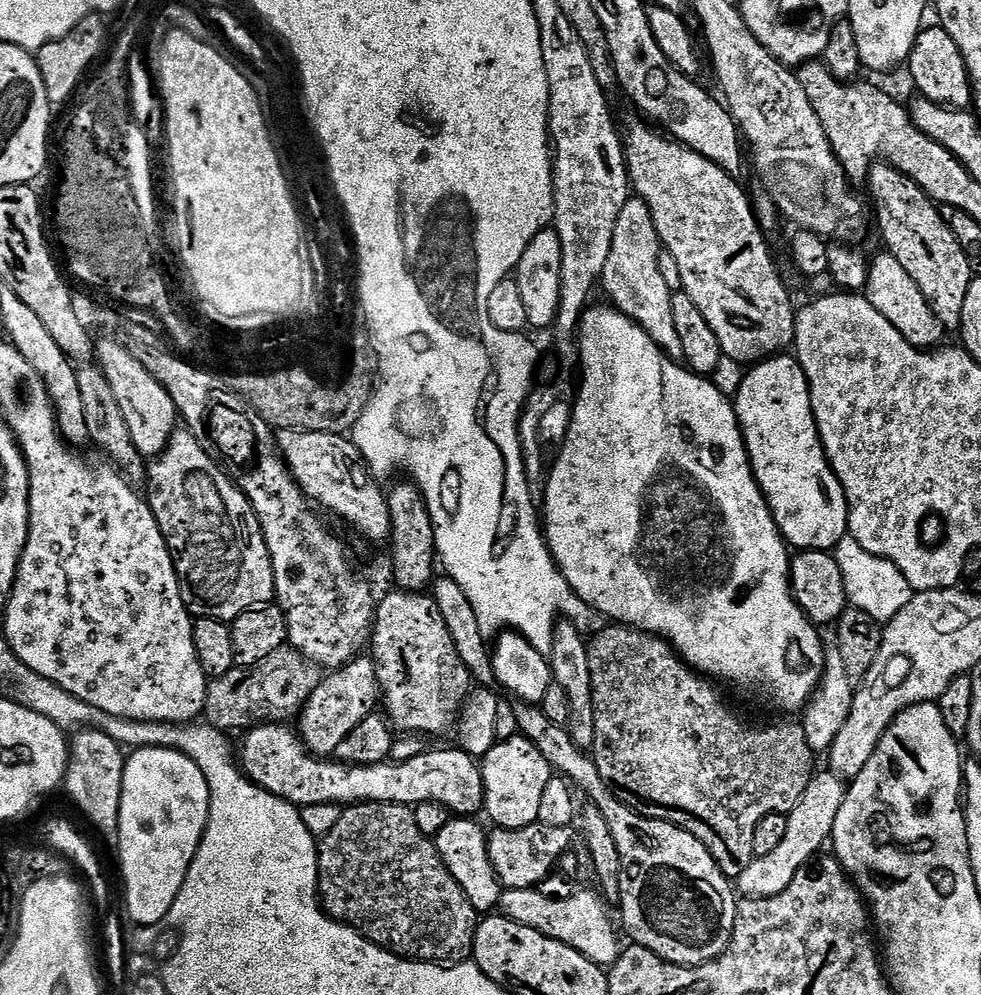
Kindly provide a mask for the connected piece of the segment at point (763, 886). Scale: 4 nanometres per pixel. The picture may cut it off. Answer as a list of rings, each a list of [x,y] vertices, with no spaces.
[[[831,770],[817,771],[813,775],[810,786],[806,786],[806,794],[798,798],[798,806],[787,813],[786,838],[773,851],[753,859],[752,864],[736,878],[739,893],[747,899],[760,899],[780,894],[790,886],[794,874],[809,860],[821,851],[820,848],[829,843],[834,830],[834,818],[838,818],[838,810],[842,806],[846,791],[846,784],[840,776]]]

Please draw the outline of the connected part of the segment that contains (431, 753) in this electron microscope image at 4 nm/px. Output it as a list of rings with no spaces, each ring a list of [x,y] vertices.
[[[287,723],[257,724],[243,733],[244,745],[238,748],[238,764],[248,779],[262,786],[270,794],[282,798],[297,806],[328,803],[339,806],[351,806],[361,802],[373,804],[406,804],[415,806],[422,802],[438,802],[446,806],[449,813],[460,818],[472,818],[484,807],[484,779],[480,773],[477,757],[461,751],[459,747],[429,750],[400,763],[385,762],[374,765],[350,765],[335,758],[315,756],[304,743],[299,731],[288,729]]]

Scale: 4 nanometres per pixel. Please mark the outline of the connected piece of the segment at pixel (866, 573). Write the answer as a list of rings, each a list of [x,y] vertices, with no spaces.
[[[843,536],[836,543],[834,555],[838,562],[838,570],[842,570],[842,582],[846,582],[846,594],[851,607],[865,611],[879,622],[887,622],[910,602],[914,591],[903,577],[902,571],[898,570],[894,562],[876,557],[864,550],[853,536]]]

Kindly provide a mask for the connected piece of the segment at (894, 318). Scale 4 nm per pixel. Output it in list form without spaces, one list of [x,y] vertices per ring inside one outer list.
[[[887,250],[881,251],[881,253],[881,256],[872,256],[868,265],[866,295],[870,306],[874,306],[874,310],[878,310],[878,314],[882,314],[882,318],[886,318],[886,322],[890,322],[890,326],[894,326],[894,330],[898,330],[898,334],[904,336],[906,342],[910,342],[921,350],[935,349],[943,341],[940,339],[946,336],[945,329],[940,327],[938,318],[934,318],[934,310],[930,310],[926,298],[922,294],[922,290],[918,290],[914,278],[910,278],[910,274],[906,274],[906,270],[902,270],[902,262],[898,262],[898,258],[894,258],[892,253]]]

